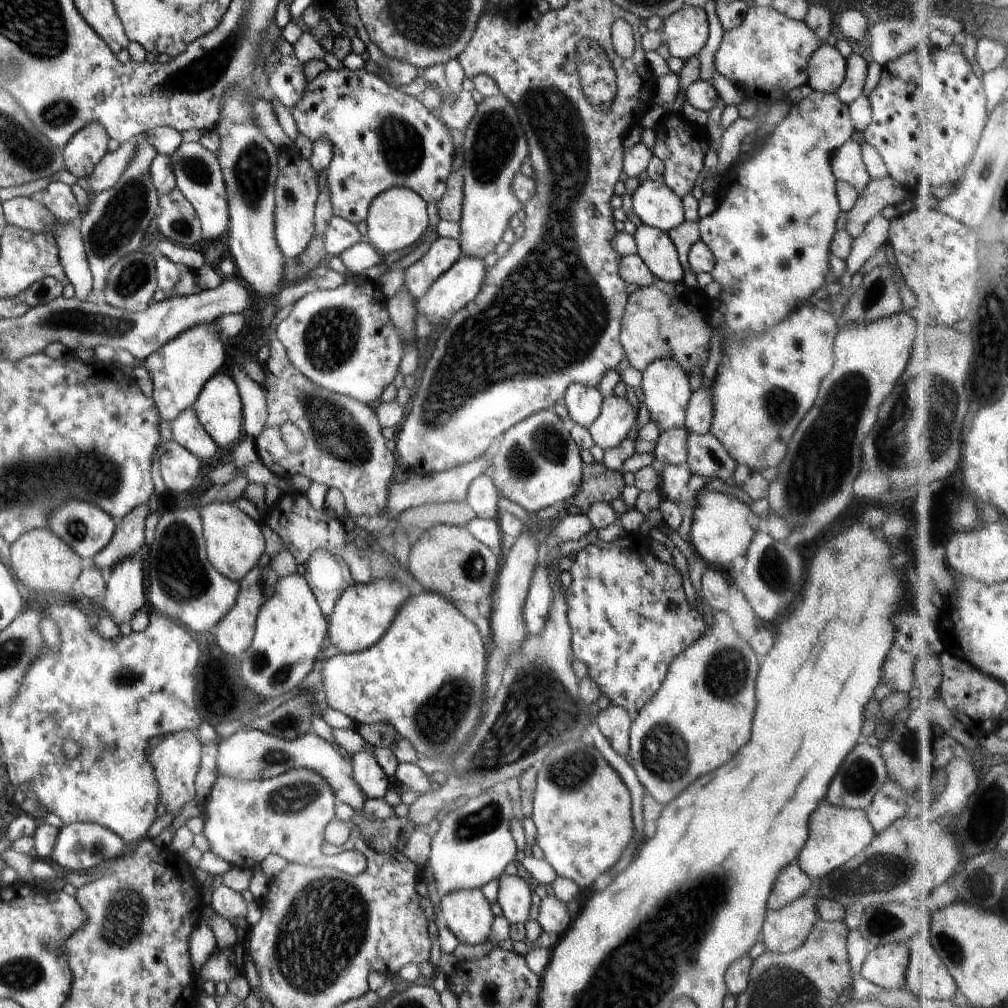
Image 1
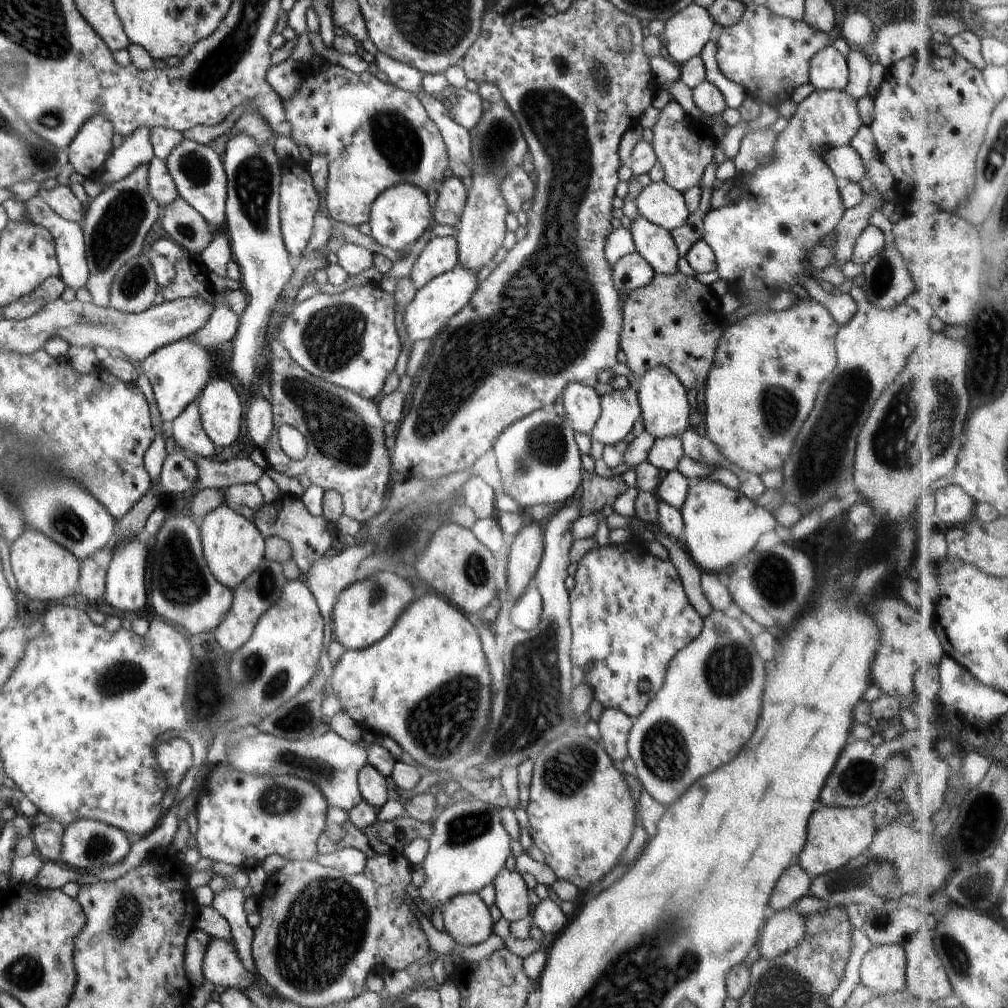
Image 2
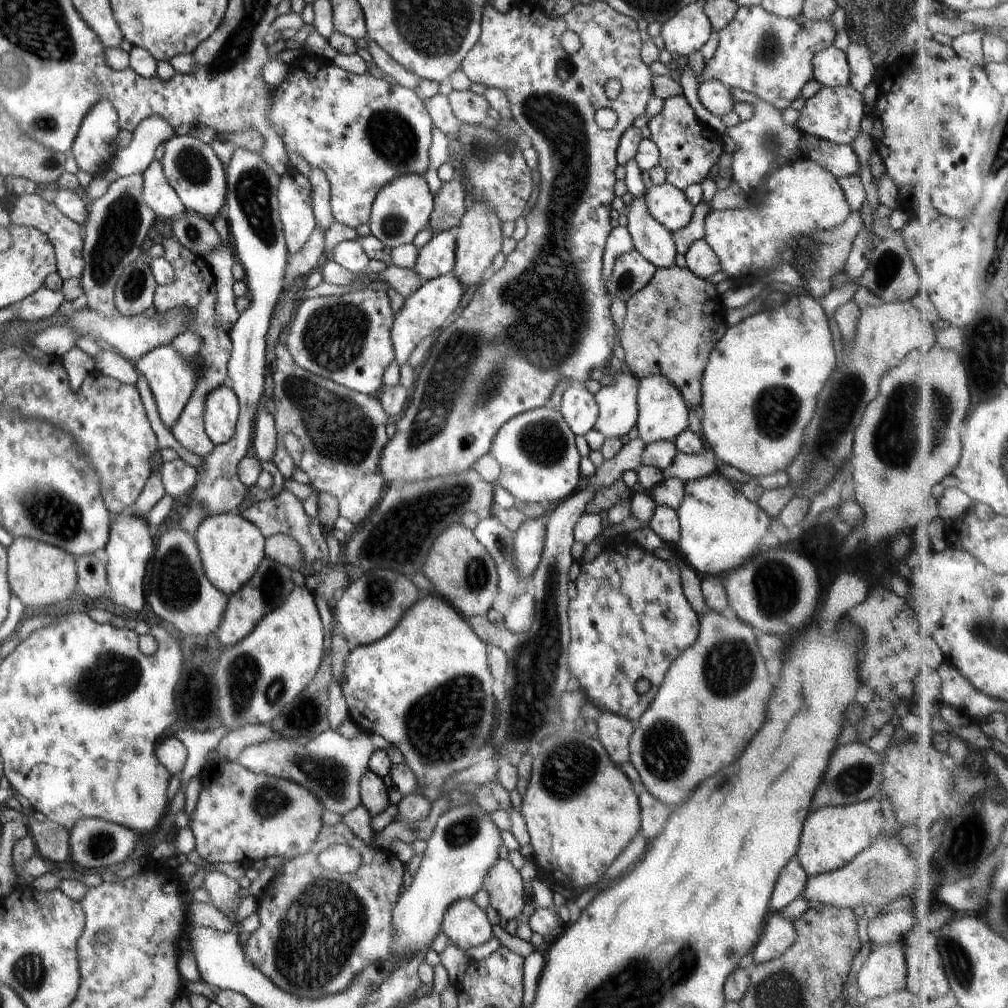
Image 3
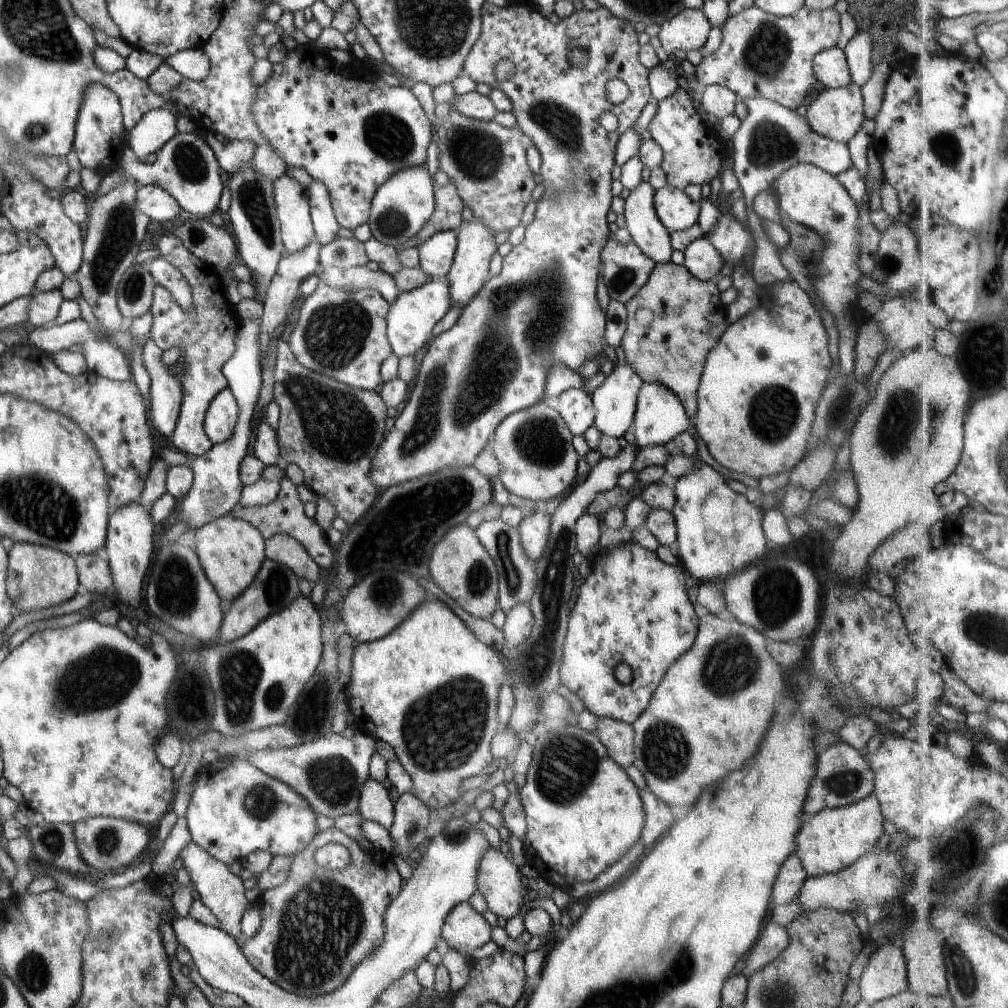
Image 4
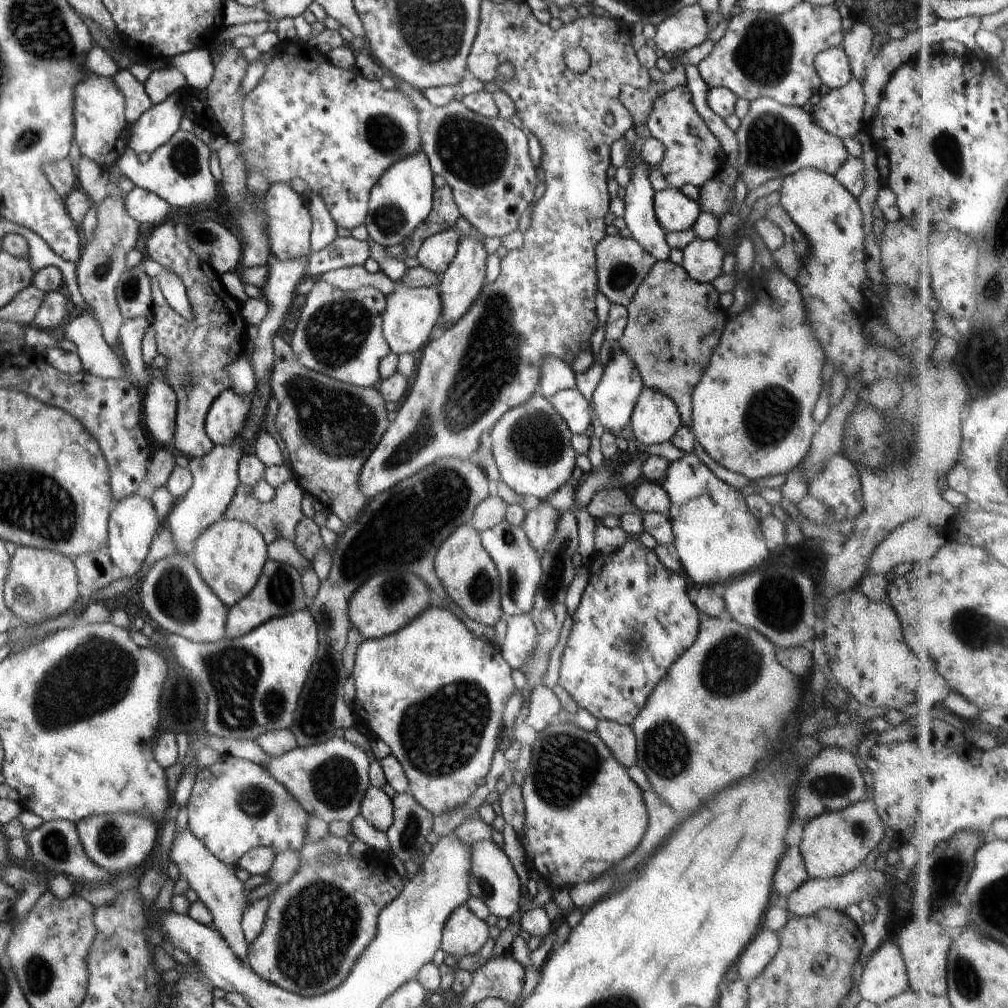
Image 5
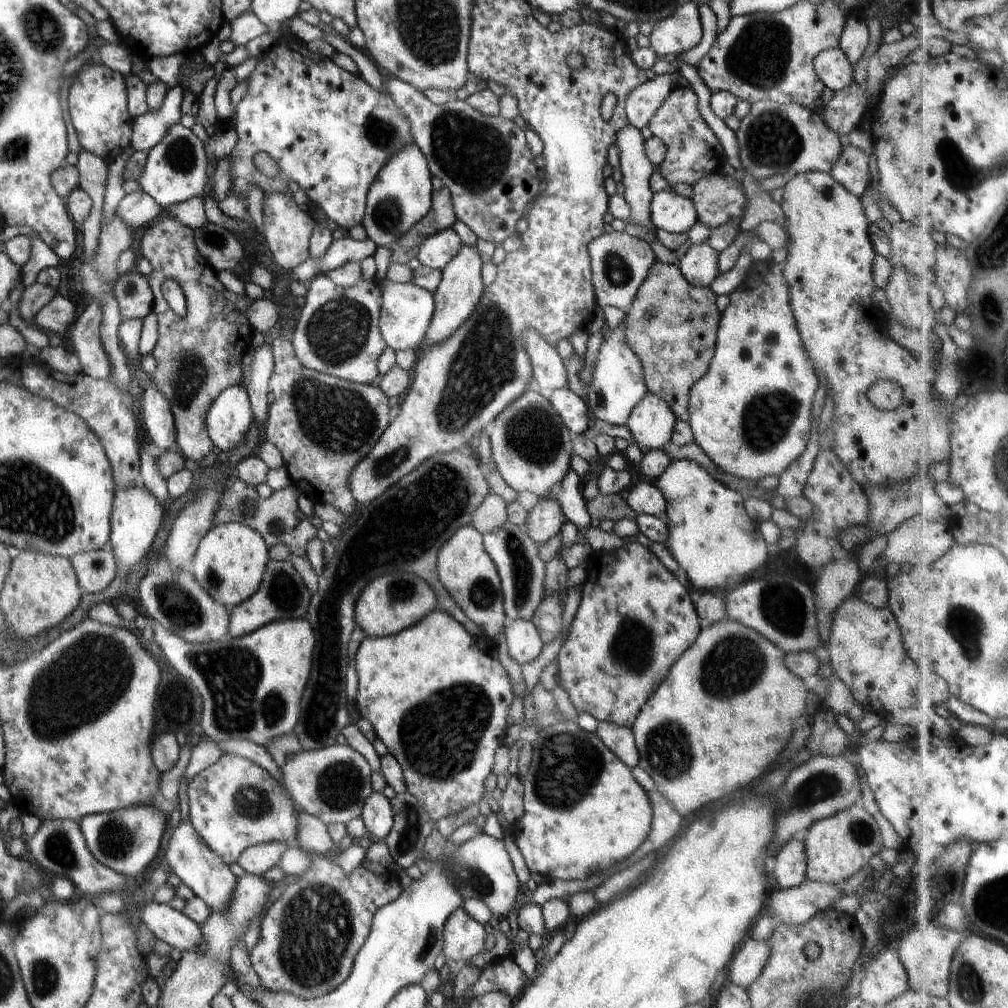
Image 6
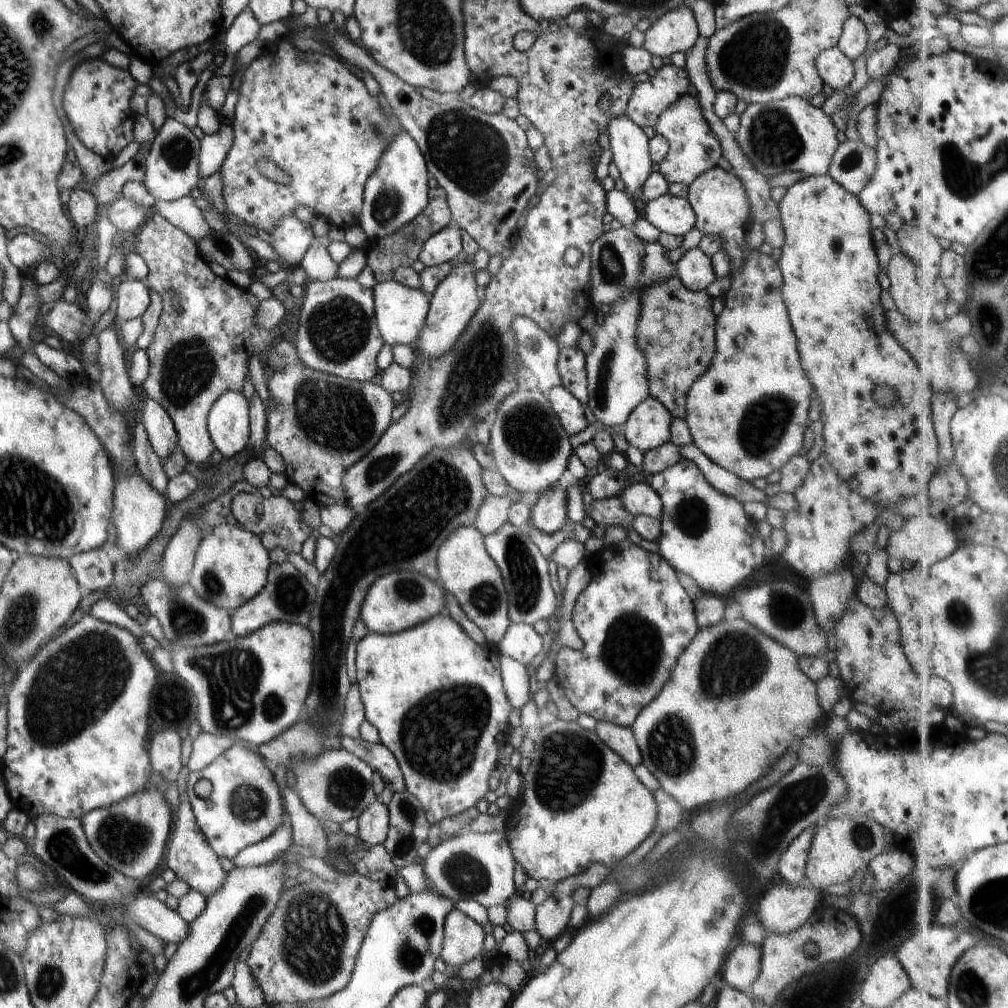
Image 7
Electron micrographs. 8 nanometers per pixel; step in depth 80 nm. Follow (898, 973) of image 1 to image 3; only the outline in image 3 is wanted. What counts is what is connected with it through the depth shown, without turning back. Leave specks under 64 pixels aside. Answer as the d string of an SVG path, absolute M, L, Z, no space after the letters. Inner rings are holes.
M877 945L857 974L857 983L860 992L873 999L906 989L906 975L902 945Z

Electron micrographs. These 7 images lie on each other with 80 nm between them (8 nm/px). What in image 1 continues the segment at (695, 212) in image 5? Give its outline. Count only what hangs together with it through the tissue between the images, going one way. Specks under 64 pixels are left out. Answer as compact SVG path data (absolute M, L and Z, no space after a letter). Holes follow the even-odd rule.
M650 179L631 197L633 211L645 225L668 232L685 221L682 198L662 181Z

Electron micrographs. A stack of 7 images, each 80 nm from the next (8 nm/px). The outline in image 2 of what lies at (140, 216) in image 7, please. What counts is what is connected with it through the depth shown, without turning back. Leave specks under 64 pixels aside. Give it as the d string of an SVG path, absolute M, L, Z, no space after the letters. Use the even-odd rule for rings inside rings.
M155 156L149 162L148 168L147 181L149 193L162 208L166 205L171 205L179 197L179 194L168 172L165 161Z

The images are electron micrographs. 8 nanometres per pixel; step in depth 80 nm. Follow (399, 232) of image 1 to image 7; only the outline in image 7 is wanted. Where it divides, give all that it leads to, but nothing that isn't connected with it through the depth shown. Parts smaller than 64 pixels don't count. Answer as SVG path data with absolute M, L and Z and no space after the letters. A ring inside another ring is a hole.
M402 129L384 149L376 170L364 185L359 225L370 241L387 237L416 218L428 204L428 172L424 155L414 139Z

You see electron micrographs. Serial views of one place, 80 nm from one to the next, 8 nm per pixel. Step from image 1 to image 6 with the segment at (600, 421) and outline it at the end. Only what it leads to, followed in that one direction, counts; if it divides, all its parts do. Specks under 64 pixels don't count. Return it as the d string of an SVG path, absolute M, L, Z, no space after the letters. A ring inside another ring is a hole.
M625 320L603 340L594 369L592 382L587 392L586 402L589 410L594 412L597 419L604 420L612 426L624 426L628 422L630 413L647 393L647 386L643 377L643 366L637 354L625 339Z

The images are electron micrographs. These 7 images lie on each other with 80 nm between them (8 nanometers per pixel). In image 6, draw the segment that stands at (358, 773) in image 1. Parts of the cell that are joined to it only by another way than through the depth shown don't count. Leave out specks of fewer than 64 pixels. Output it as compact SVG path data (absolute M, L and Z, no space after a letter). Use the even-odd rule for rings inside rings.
M373 792L366 800L360 815L369 838L374 843L384 843L393 827L393 810L382 793Z

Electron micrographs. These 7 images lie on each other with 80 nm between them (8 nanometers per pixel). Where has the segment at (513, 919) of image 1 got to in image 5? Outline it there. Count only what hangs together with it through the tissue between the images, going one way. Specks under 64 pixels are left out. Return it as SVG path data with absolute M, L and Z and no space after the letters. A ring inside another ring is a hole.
M479 840L472 844L470 851L470 897L480 898L487 904L490 914L496 918L509 918L518 912L518 901L520 900L520 879L514 871L512 863L503 848L496 845L493 840Z

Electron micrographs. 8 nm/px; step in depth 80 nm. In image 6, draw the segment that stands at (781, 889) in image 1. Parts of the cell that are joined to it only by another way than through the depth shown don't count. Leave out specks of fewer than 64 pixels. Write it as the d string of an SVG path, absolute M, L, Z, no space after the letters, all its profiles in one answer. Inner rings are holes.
M792 839L780 850L774 864L769 866L770 879L776 880L776 887L789 889L807 881L807 860L805 840Z

